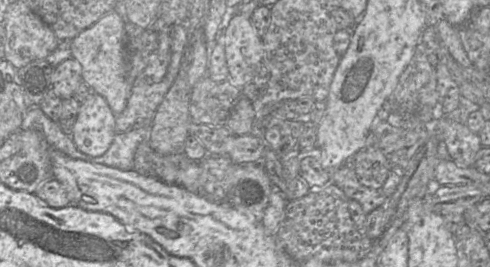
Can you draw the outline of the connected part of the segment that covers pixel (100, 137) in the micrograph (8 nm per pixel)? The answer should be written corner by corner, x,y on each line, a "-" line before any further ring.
93,93
81,103
71,132
76,148
91,157
102,156
116,133
115,113
103,96

